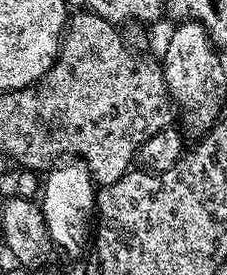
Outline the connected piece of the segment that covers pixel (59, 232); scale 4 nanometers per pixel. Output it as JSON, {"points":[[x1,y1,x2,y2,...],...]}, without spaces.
{"points":[[81,161,59,162,46,177,46,184,42,187,40,210,50,234,50,242,55,248,62,247,66,255,78,255,82,251,82,246,85,243,87,246,92,239,92,224,96,219,94,177]]}

